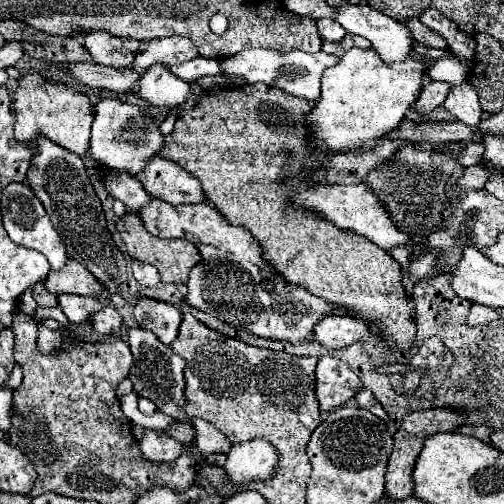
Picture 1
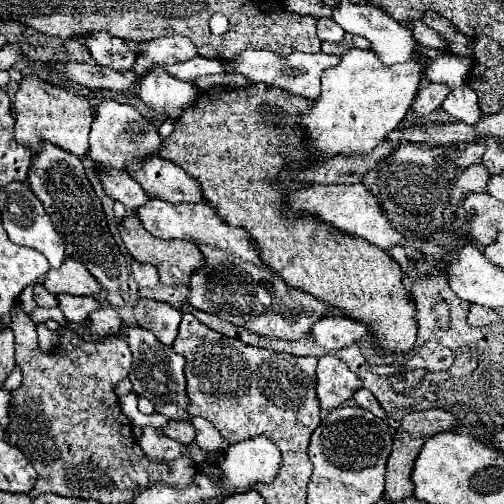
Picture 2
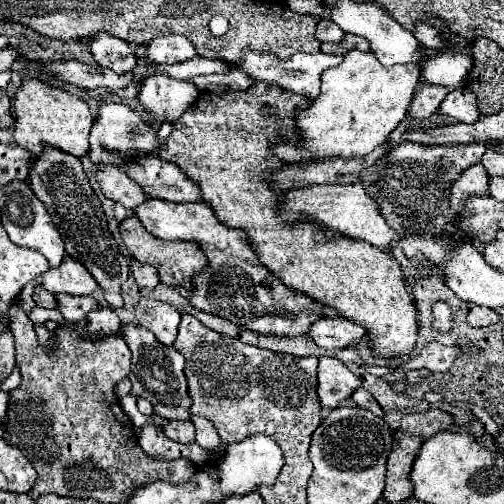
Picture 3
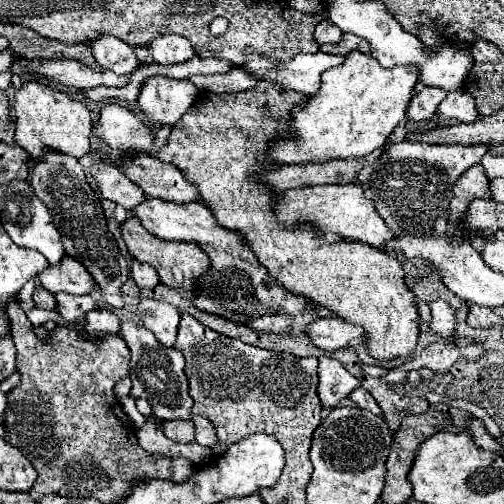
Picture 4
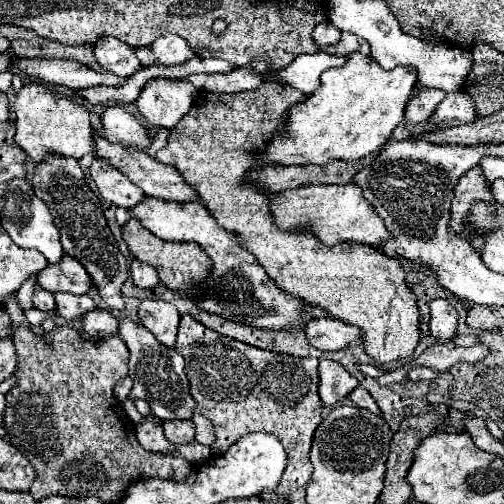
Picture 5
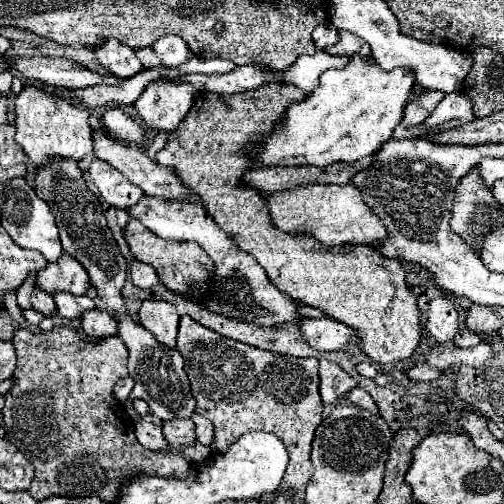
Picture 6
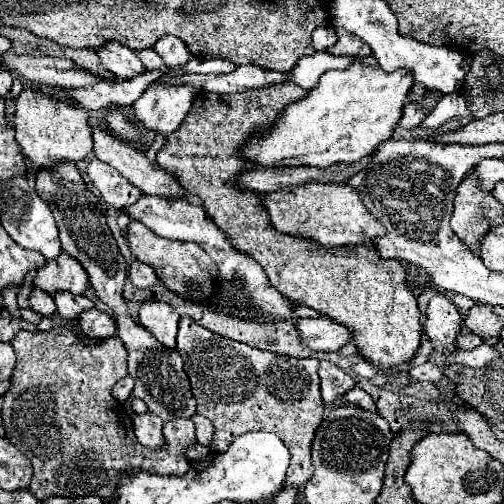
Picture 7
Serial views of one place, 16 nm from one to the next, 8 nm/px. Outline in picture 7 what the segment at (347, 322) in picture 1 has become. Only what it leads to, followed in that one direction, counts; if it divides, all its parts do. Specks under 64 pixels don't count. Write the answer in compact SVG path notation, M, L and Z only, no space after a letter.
M326 316L300 318L296 328L300 330L302 342L318 352L334 352L354 340L350 328L346 328L344 324L338 324L334 320L328 320Z

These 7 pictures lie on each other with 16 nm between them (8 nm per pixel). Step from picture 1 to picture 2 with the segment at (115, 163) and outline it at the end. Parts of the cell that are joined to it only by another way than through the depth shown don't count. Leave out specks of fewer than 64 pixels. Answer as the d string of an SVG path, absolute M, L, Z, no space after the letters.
M102 100L96 108L96 118L90 132L92 160L96 160L102 166L136 172L140 166L146 164L148 158L158 154L162 148L158 126L160 126L158 120L146 120L136 106L114 102L114 100Z

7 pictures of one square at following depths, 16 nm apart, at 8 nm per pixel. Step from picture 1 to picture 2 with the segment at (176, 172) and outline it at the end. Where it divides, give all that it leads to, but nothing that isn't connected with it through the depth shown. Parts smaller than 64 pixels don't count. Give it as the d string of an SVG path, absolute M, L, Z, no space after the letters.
M152 156L152 160L148 160L142 170L130 172L130 176L142 184L150 198L160 198L170 204L204 200L202 188L196 178L188 176L178 164L160 156Z

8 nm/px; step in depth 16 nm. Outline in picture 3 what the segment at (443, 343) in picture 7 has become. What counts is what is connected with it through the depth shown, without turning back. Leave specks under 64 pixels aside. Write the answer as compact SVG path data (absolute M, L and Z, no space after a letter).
M436 302L434 304L434 314L436 314L434 328L442 330L442 332L448 332L452 328L452 310L450 310L450 306L444 304L444 302Z

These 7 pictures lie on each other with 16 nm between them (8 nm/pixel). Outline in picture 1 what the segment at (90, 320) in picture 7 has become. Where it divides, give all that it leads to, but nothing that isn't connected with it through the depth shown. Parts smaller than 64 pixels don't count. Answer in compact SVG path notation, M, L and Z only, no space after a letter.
M106 306L104 310L92 314L92 324L98 334L114 334L122 326L122 316L114 306Z

